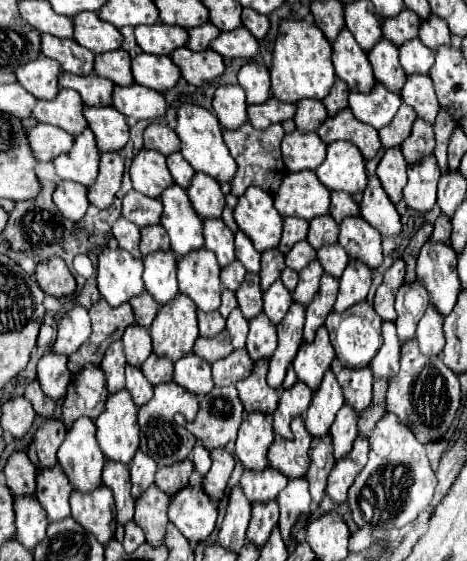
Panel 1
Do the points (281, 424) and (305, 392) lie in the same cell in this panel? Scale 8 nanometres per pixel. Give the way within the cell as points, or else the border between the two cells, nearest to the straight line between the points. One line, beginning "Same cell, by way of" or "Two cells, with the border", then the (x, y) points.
Same cell, by way of (295, 397)

